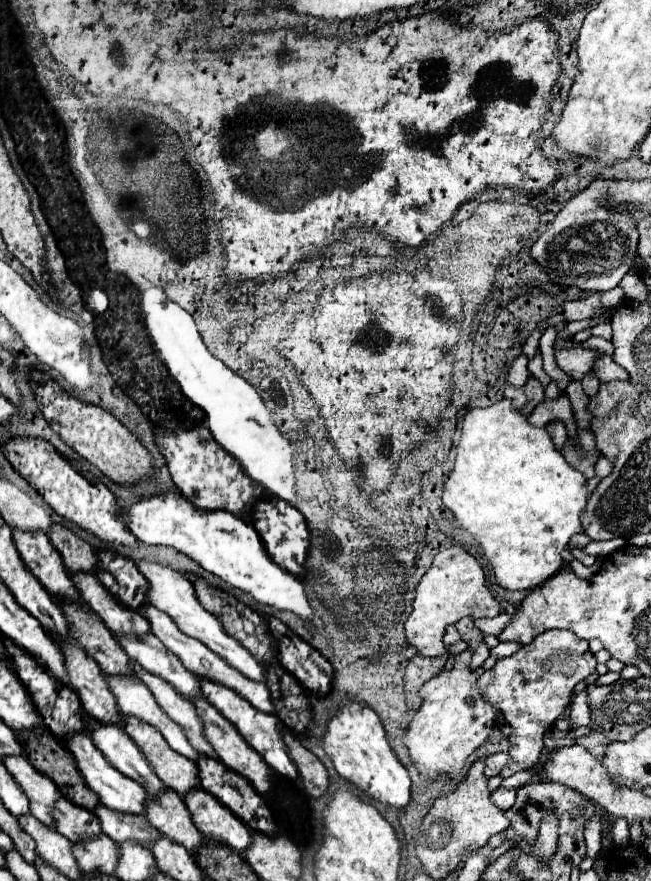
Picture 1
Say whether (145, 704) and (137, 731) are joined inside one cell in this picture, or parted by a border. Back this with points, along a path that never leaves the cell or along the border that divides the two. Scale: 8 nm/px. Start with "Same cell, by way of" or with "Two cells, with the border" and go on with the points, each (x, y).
Two cells, with the border (121, 715), (129, 715), (138, 718), (140, 721), (148, 722), (159, 730), (173, 750), (197, 763)

